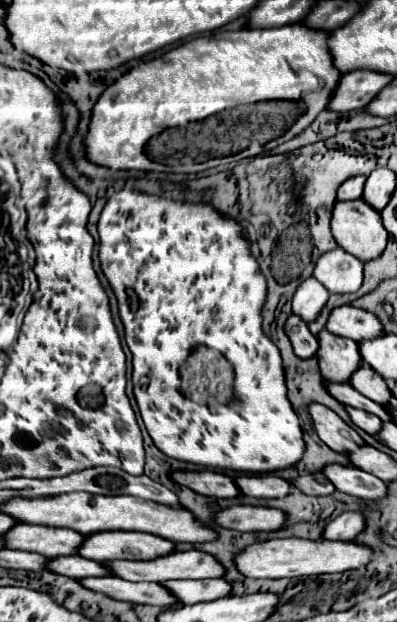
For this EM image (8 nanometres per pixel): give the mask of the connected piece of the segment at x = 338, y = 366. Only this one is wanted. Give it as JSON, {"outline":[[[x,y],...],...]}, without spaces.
{"outline":[[[327,329],[319,333],[319,367],[329,383],[349,383],[361,365],[359,345],[345,337],[335,337]]]}

